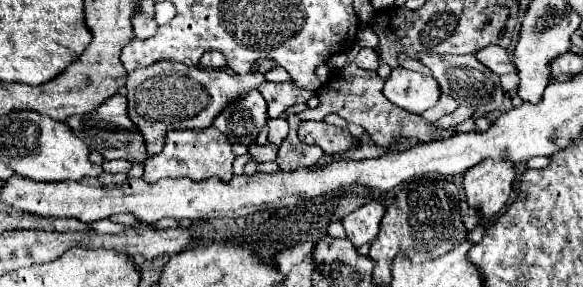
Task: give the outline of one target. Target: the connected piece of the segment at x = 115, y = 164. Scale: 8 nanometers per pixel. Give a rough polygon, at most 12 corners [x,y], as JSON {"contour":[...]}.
{"contour":[[127,160],[103,162],[103,170],[117,174],[129,172],[131,162]]}

